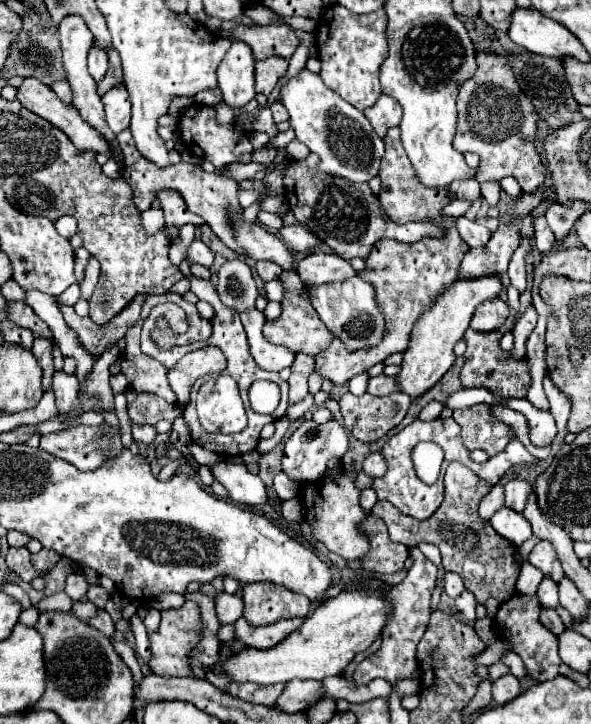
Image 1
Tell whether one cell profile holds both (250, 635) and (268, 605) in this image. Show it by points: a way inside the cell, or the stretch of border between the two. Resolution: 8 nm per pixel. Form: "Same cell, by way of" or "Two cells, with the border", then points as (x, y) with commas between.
Two cells, with the border (243, 617), (247, 622), (249, 622), (249, 624), (252, 624), (253, 626), (266, 626), (272, 624), (273, 622), (278, 622), (284, 619), (306, 617)

